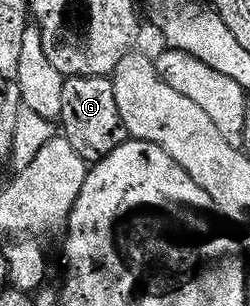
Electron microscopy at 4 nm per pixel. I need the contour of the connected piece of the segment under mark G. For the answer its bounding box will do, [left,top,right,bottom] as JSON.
[59,76,127,165]

